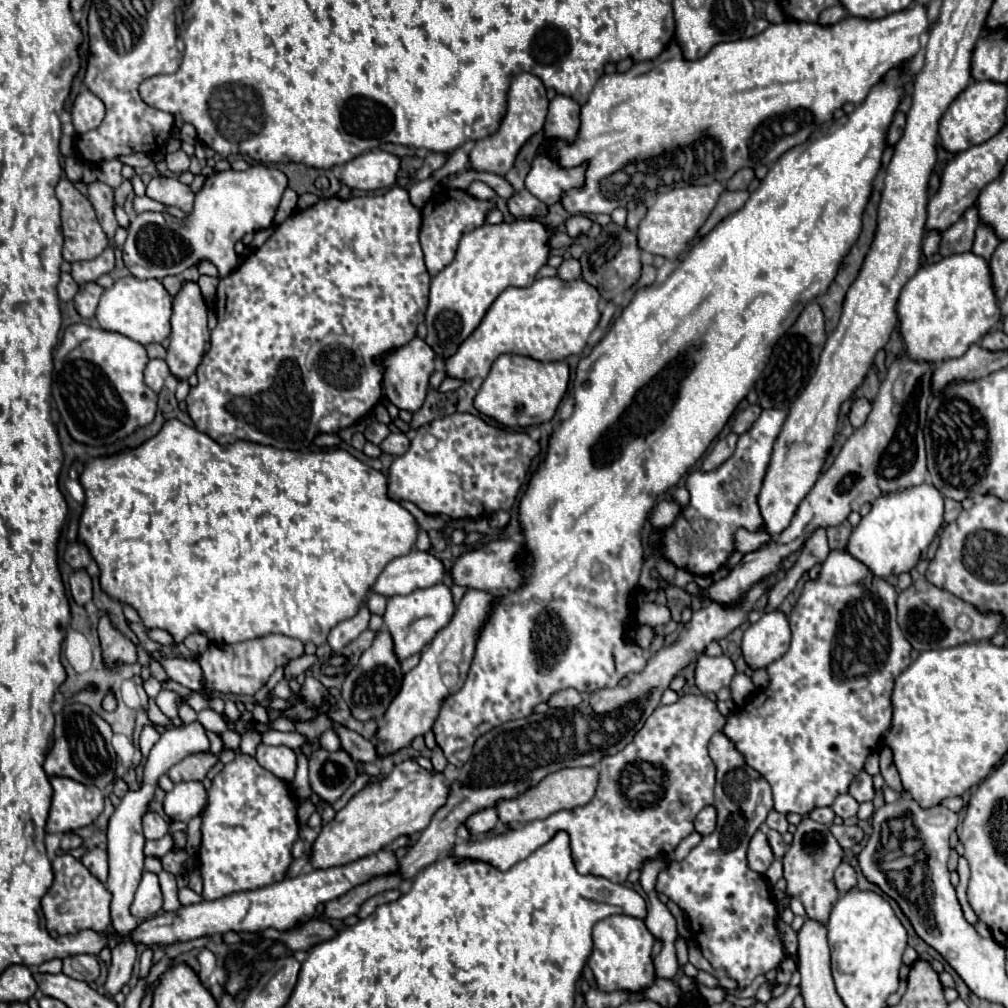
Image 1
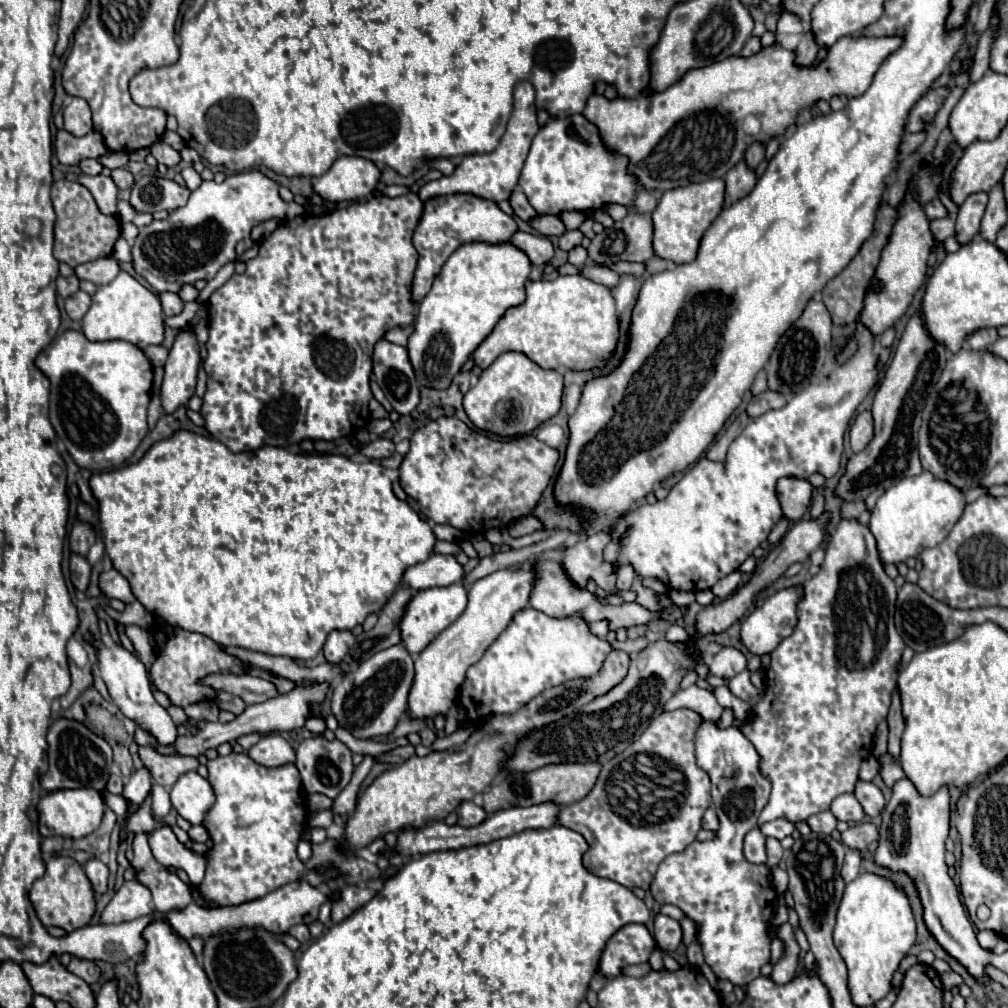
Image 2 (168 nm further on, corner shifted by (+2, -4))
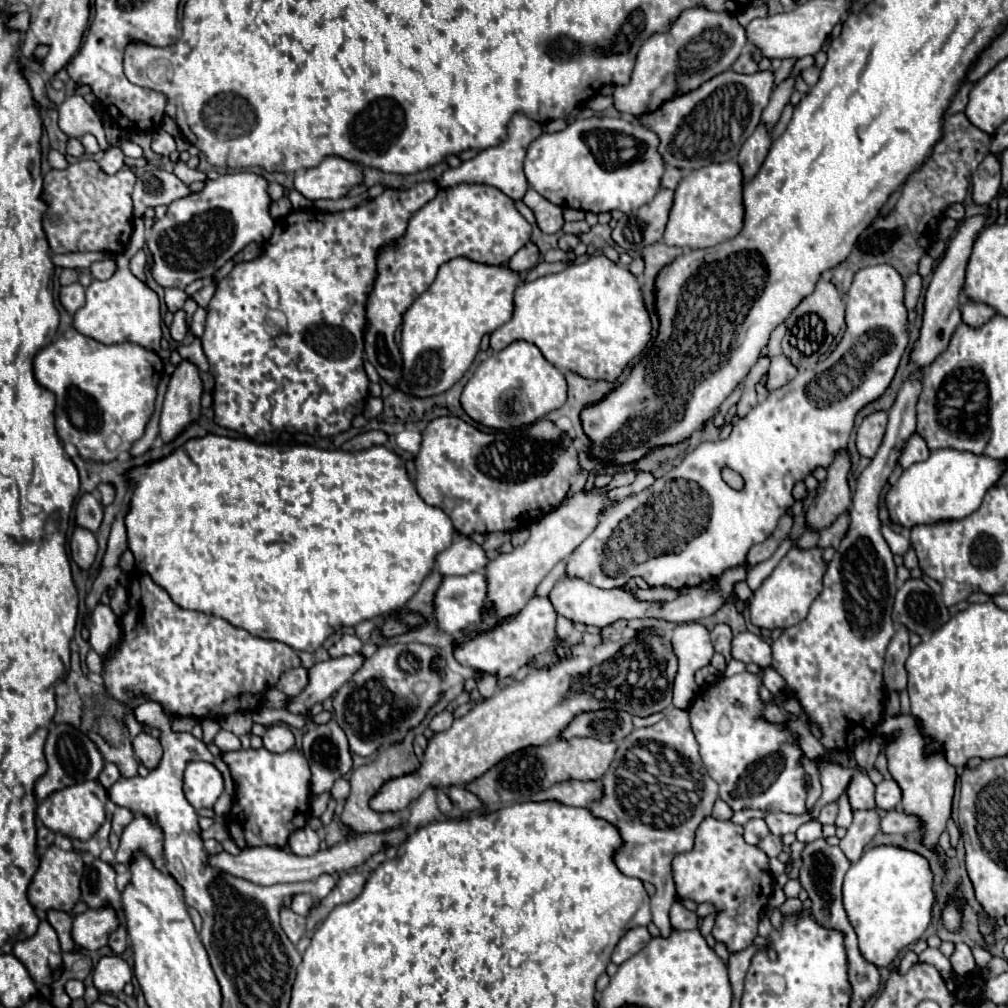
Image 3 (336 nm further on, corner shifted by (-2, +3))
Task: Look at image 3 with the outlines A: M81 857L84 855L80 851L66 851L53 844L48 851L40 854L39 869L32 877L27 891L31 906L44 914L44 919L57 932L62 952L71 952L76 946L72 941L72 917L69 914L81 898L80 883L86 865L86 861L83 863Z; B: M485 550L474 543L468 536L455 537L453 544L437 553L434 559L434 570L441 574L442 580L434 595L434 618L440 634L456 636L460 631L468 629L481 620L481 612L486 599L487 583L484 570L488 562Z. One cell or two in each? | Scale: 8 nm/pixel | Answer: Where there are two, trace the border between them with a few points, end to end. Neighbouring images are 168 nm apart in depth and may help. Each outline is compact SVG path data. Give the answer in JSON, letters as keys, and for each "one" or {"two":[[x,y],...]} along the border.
{"A":{"two":[[43,913],[46,910],[55,908],[68,914]]},"B":{"two":[[483,572],[476,571],[462,575],[442,577]]}}

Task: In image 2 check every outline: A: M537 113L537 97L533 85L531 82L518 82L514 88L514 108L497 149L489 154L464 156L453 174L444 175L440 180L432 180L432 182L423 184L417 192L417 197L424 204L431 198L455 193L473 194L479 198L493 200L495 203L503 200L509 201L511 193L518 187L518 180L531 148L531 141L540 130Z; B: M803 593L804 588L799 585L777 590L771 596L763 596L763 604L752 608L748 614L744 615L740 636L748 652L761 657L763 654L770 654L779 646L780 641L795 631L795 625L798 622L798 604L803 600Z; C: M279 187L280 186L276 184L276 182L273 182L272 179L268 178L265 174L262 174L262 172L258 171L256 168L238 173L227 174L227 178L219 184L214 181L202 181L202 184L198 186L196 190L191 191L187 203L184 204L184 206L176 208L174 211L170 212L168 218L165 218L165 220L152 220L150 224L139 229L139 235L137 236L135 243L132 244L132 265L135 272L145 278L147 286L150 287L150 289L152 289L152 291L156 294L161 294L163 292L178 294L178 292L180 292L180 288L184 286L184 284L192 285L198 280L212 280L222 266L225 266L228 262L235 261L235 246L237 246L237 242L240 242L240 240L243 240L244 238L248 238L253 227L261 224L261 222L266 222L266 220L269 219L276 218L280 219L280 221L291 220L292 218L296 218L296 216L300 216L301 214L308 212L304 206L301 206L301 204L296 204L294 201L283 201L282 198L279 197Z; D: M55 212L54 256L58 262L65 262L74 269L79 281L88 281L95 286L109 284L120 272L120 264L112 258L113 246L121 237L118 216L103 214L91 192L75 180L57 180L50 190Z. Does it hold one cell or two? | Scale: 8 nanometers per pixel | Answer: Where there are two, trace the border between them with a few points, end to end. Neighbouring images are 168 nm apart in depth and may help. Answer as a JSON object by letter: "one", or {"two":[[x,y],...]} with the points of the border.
{"A":"one","B":"one","C":"one","D":{"two":[[110,256],[106,255],[80,263],[74,269]]}}

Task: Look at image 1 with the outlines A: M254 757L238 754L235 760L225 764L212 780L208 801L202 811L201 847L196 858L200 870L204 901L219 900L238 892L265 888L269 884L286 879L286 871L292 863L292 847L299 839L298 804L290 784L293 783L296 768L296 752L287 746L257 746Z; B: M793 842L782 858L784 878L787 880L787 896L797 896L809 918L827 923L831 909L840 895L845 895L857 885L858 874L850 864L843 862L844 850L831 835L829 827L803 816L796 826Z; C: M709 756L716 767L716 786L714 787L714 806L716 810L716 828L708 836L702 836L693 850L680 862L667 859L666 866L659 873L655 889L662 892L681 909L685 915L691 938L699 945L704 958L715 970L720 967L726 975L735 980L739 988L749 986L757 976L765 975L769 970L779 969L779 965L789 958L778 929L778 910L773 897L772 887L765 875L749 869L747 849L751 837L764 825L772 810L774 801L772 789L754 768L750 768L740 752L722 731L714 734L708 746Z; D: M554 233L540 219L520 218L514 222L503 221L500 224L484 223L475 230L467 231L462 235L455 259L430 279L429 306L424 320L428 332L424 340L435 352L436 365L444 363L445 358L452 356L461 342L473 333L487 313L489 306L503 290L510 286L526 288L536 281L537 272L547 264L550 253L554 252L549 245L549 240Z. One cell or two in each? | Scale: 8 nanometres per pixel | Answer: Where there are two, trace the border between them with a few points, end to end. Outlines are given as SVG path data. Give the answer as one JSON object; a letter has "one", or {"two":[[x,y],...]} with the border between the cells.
{"A":{"two":[[254,757],[262,767],[289,785]]},"B":{"two":[[842,861],[833,872],[834,886],[840,894]]},"C":"one","D":"one"}

